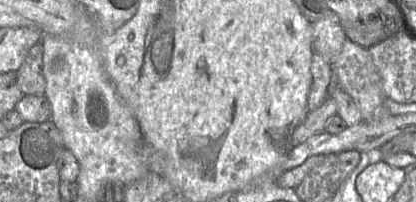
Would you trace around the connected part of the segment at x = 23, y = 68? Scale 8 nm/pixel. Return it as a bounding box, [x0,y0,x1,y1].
[16,42,46,94]

